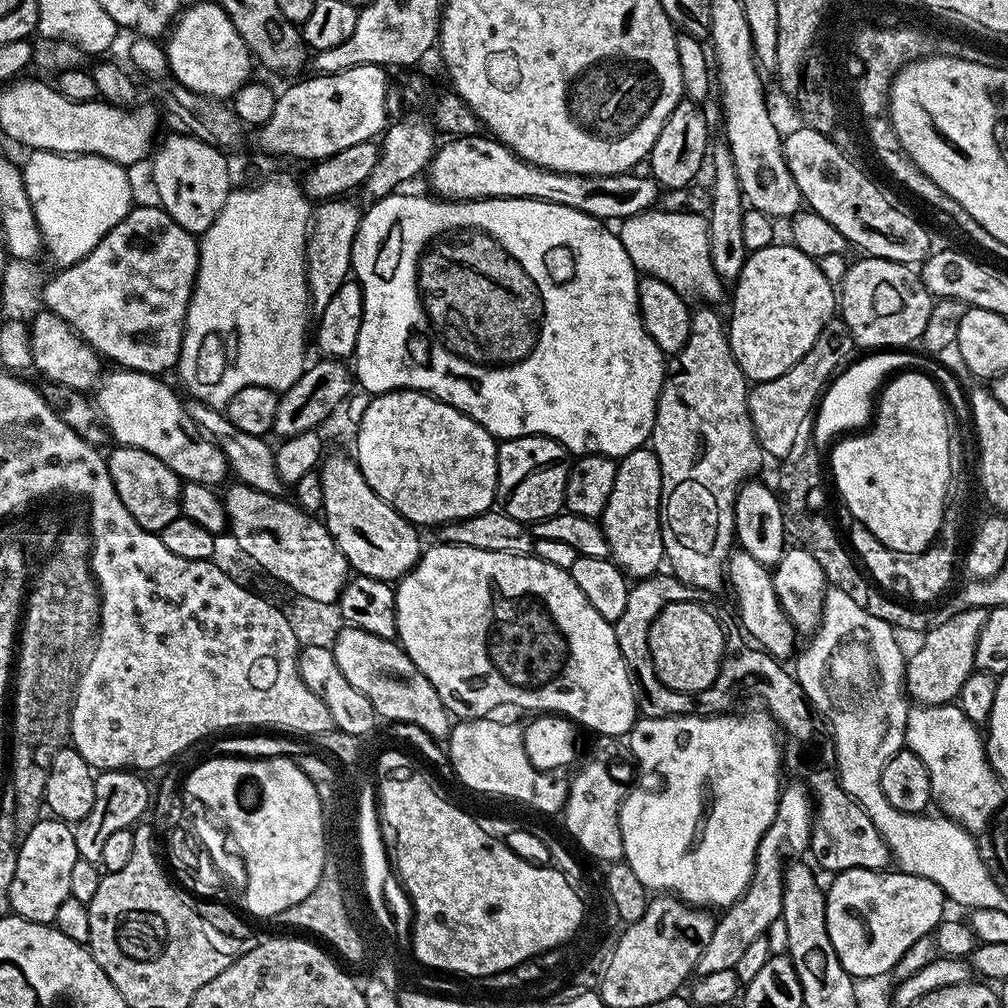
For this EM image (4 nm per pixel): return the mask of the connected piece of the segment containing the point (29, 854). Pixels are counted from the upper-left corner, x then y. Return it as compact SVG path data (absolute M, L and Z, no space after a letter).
M41 818L19 841L16 853L18 862L14 866L14 882L10 882L10 909L15 915L26 918L30 922L52 924L62 902L70 898L70 873L74 871L74 862L81 859L75 846L75 834L63 820L55 818Z

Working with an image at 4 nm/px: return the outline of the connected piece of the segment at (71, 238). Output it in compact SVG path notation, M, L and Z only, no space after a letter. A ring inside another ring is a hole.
M33 151L32 156L22 164L26 194L34 206L34 218L40 227L47 255L60 262L75 262L90 254L93 244L102 242L102 238L118 222L122 222L124 213L129 211L128 172L122 164L116 164L101 156L82 156L79 154L61 154L58 152Z

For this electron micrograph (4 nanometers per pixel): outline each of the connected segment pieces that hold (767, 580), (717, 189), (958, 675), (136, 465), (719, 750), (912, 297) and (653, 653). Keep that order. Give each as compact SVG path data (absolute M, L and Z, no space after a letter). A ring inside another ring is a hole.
M733 550L728 554L726 584L729 589L732 587L732 596L736 599L736 612L740 615L738 623L741 629L749 637L752 635L757 641L752 640L769 656L781 662L787 661L787 656L793 655L792 647L795 646L796 640L798 641L798 633L782 610L778 596L774 594L769 565L757 562L750 554Z
M727 143L713 147L710 152L710 168L712 164L712 205L706 209L709 230L710 258L714 270L724 282L735 282L748 258L748 247L742 242L742 218L746 211L744 191L738 182L738 170L734 164L732 151Z
M965 608L953 614L949 620L941 624L933 623L928 631L923 633L916 653L907 657L904 666L904 686L907 695L916 704L950 704L959 697L962 682L976 668L974 650L978 642L978 634L986 624L989 609Z
M113 447L112 453L107 453L106 459L110 478L114 482L114 490L118 490L118 498L122 498L122 506L130 510L134 522L142 526L147 532L160 533L166 525L174 522L174 518L181 515L180 489L182 481L166 462L154 458L146 450Z
M748 712L745 716L733 714L689 714L682 716L646 716L637 719L626 743L632 747L632 756L640 763L640 773L636 776L636 785L627 789L624 801L620 803L620 829L624 843L624 860L638 874L638 882L656 894L671 894L686 904L705 910L723 910L729 908L734 901L748 889L752 881L754 858L758 850L758 842L762 842L762 834L774 822L774 814L778 806L778 798L782 787L780 768L782 769L782 744L778 739L778 728L768 712Z
M865 255L862 259L864 260L856 260L849 266L848 273L844 276L844 281L842 281L841 284L838 284L838 312L846 326L849 327L850 334L853 335L855 343L859 345L861 349L862 347L868 348L864 350L900 350L905 346L912 346L908 344L914 343L915 340L917 343L924 335L926 322L930 322L930 314L932 313L932 306L934 303L934 297L932 293L929 292L928 287L924 285L923 280L921 280L919 271L917 271L915 267L899 264L897 261L890 261L882 257Z
M677 598L666 604L647 630L647 648L656 680L667 689L693 696L716 680L725 650L725 627L702 605Z

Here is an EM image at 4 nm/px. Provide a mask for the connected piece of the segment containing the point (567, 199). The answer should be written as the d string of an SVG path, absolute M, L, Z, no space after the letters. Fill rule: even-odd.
M488 134L457 136L447 142L449 144L441 143L437 147L426 169L426 177L432 183L431 191L446 200L541 200L570 206L570 210L578 210L601 222L621 222L640 212L655 209L658 204L658 185L648 174L636 176L637 173L631 171L617 176L583 176L546 170L526 163L521 156L515 156L506 145Z

